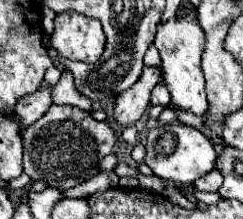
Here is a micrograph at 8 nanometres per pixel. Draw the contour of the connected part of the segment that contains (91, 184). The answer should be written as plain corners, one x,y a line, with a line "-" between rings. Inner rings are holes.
102,171
92,179
64,192
64,198
86,198
96,192
104,192
119,186
119,177
111,171

